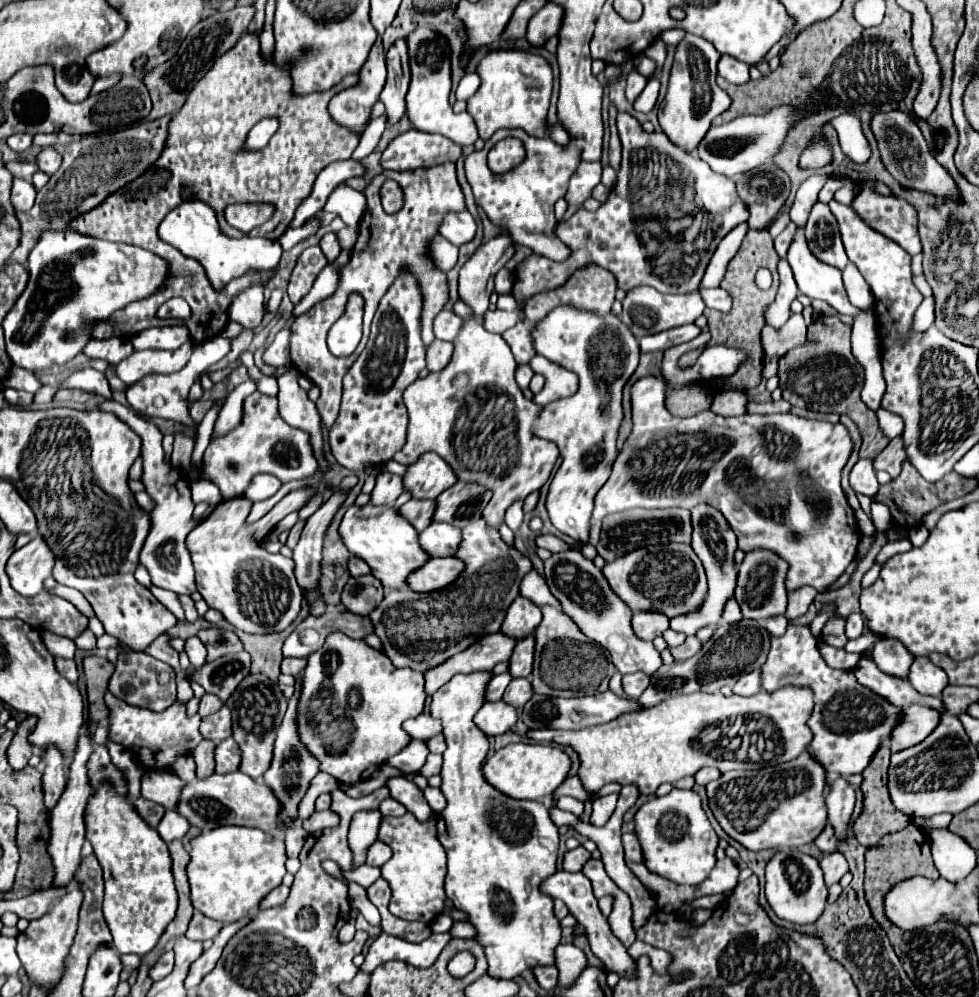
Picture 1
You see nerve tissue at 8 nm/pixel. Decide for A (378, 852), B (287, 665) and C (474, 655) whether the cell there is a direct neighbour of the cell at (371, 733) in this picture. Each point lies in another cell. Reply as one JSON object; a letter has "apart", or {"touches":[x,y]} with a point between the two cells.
{"A":"apart","B":{"touches":[304,667]},"C":{"touches":[424,684]}}

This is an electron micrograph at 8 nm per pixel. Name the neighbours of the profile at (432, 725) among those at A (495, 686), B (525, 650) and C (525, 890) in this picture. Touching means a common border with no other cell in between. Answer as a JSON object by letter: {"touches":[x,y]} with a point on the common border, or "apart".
{"A":"apart","B":"apart","C":{"touches":[439,720]}}

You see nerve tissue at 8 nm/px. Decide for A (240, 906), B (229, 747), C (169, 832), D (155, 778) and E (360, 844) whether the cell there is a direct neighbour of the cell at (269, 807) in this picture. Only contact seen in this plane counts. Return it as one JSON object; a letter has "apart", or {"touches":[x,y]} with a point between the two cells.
{"A":{"touches":[243,826]},"B":{"touches":[226,773]},"C":{"touches":[183,816]},"D":{"touches":[180,797]},"E":"apart"}

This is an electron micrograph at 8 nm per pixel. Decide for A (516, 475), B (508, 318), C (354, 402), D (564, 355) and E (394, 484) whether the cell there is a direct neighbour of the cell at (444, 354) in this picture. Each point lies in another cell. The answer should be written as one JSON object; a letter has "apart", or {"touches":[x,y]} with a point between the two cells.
{"A":{"touches":[448,362]},"B":"apart","C":{"touches":[425,357]},"D":"apart","E":"apart"}

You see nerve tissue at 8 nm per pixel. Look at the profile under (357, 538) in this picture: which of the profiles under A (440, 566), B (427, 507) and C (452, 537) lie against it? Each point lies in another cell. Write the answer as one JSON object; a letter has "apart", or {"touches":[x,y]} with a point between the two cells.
{"A":{"touches":[414,570]},"B":{"touches":[408,521]},"C":{"touches":[421,546]}}

